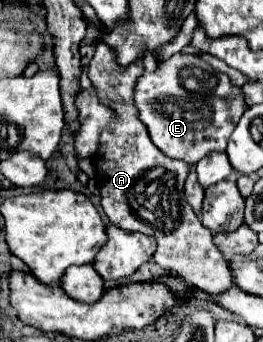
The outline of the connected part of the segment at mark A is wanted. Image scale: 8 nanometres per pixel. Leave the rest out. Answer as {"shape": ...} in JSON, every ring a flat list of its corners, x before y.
{"shape":[[96,45,88,77,96,87,100,101,112,107,116,113,116,121,102,131,96,153,102,209,114,225,126,231,140,231,156,237,158,249,154,253,154,261,168,273,186,277,190,285,208,295,224,293,230,289,230,285,234,285,228,263,214,245,214,235,204,229,184,195,184,181,190,173,190,167,184,161,166,157,158,147,154,147,146,127,136,115,132,91,136,79,142,73,144,61,136,61,134,65,126,65,126,69,122,69,122,65,114,65,114,53,110,53,108,45]]}

